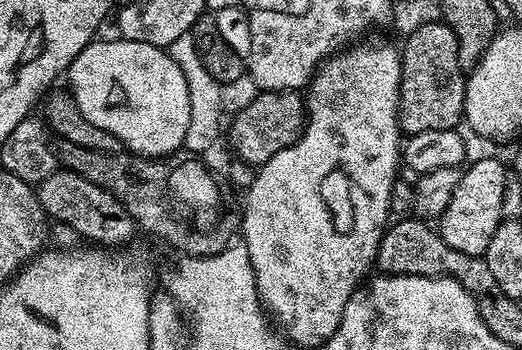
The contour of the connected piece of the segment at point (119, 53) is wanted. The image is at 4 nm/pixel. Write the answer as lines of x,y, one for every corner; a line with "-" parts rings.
123,39
100,40
93,40
91,45
86,46
66,70
66,85
78,103
78,111
82,111
94,127
102,127
102,131
118,138
129,154
149,159
167,158
167,153
183,146
186,127
190,127
190,91
186,91
182,67
174,63
167,48
159,45

